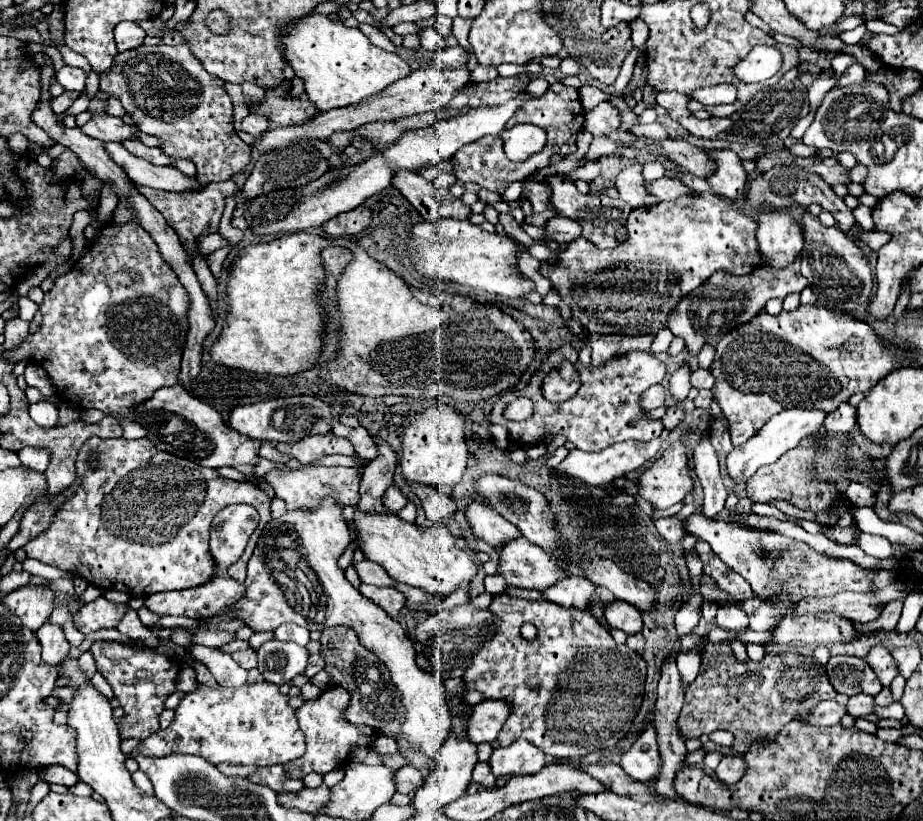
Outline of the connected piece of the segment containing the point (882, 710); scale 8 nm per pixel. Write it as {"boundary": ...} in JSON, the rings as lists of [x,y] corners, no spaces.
{"boundary":[[[894,702],[888,707],[875,706],[872,713],[877,715],[879,720],[892,718],[901,721],[905,716],[904,709],[899,702]]]}

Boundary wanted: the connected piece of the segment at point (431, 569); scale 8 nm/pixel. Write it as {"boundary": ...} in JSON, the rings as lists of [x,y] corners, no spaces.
{"boundary":[[[356,505],[352,507],[354,507],[352,529],[356,533],[354,537],[356,547],[362,551],[366,559],[384,567],[392,579],[398,579],[406,585],[418,587],[432,595],[444,597],[456,591],[460,583],[470,581],[474,577],[478,569],[478,565],[474,563],[476,561],[474,555],[468,551],[460,551],[456,547],[456,539],[444,525],[420,529],[414,523],[402,521],[394,513],[364,513]]]}

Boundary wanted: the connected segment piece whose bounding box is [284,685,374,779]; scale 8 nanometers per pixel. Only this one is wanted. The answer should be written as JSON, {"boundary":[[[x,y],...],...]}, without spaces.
{"boundary":[[[334,685],[334,687],[324,689],[318,699],[306,701],[300,709],[296,709],[298,725],[300,725],[302,733],[306,735],[306,753],[300,759],[284,765],[284,769],[290,777],[302,779],[310,771],[326,775],[328,771],[332,771],[338,765],[344,765],[348,761],[348,753],[350,753],[352,745],[368,747],[374,741],[374,729],[364,727],[364,725],[352,725],[352,723],[344,721],[342,713],[348,707],[349,699],[349,693],[344,688]]]}

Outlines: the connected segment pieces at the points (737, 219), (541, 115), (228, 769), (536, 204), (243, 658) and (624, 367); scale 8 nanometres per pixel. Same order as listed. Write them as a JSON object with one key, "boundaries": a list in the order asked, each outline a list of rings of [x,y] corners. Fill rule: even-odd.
{"boundaries":[[[[714,193],[688,195],[676,201],[662,201],[652,207],[632,209],[628,217],[628,239],[616,249],[598,249],[584,237],[566,245],[566,251],[556,255],[560,261],[554,267],[542,265],[542,275],[558,287],[560,299],[572,309],[572,317],[590,333],[620,333],[620,335],[654,335],[666,327],[666,315],[676,307],[678,299],[702,285],[716,271],[726,269],[734,275],[746,275],[758,267],[756,221],[738,213],[738,209]]],[[[554,81],[540,99],[530,101],[524,107],[520,107],[512,119],[516,119],[517,124],[529,123],[542,127],[548,133],[546,147],[528,159],[528,161],[532,161],[532,173],[534,173],[542,167],[548,167],[550,153],[566,153],[566,155],[576,153],[576,135],[584,125],[585,115],[584,109],[580,105],[578,89],[576,87],[564,87],[560,81]]],[[[218,765],[218,769],[228,775],[228,777],[244,777],[244,779],[250,779],[252,773],[256,773],[256,765]]],[[[528,181],[524,191],[528,191],[528,199],[532,203],[532,211],[534,213],[542,213],[546,209],[554,209],[554,205],[550,203],[550,195],[552,195],[550,185],[546,185],[542,181]]],[[[250,647],[232,653],[232,659],[234,659],[240,667],[244,667],[244,669],[252,669],[252,667],[256,667],[256,651],[252,651]]],[[[564,341],[560,349],[556,349],[552,353],[546,353],[542,357],[540,369],[532,375],[532,379],[528,381],[528,385],[524,389],[504,391],[498,397],[498,401],[494,403],[490,413],[500,413],[506,407],[506,403],[510,403],[514,397],[526,395],[534,401],[534,415],[528,421],[506,423],[506,429],[508,429],[514,443],[534,445],[534,443],[544,441],[544,437],[566,435],[566,439],[570,443],[574,443],[576,449],[582,449],[586,452],[598,452],[604,447],[610,447],[610,445],[626,439],[648,441],[648,439],[654,439],[662,433],[662,429],[664,429],[662,419],[650,417],[644,409],[640,409],[640,395],[648,387],[652,387],[656,383],[662,383],[664,375],[666,375],[666,365],[656,355],[644,353],[644,351],[630,351],[630,353],[624,353],[624,355],[616,355],[602,367],[594,367],[594,365],[586,367],[578,361],[578,351],[570,343]],[[560,357],[568,357],[572,361],[572,365],[578,369],[580,379],[582,379],[582,387],[568,401],[550,403],[550,401],[544,401],[544,397],[540,393],[540,385],[542,385],[544,375],[550,369],[554,369],[554,365]]]]}

